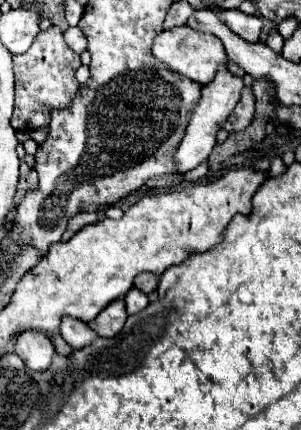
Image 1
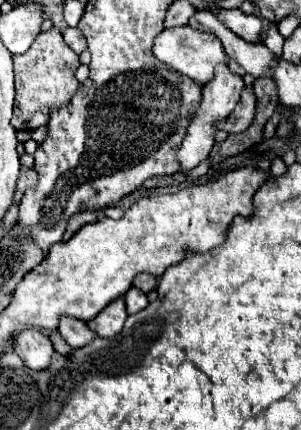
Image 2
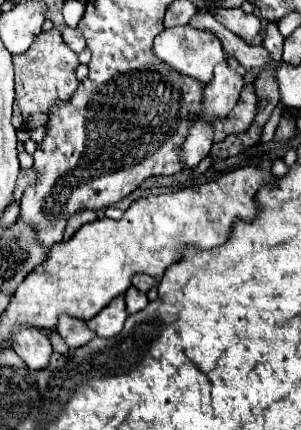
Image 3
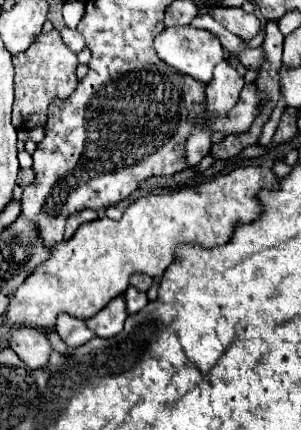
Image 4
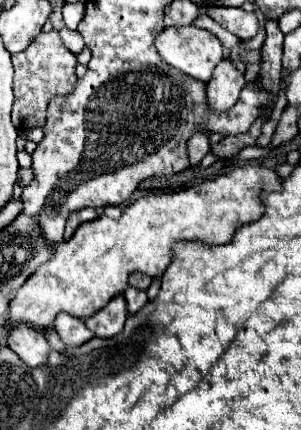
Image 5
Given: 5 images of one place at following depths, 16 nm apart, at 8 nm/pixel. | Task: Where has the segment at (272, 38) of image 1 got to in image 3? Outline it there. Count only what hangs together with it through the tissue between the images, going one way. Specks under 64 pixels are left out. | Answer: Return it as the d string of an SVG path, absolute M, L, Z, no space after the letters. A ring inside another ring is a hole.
M270 22L266 26L266 38L262 42L262 46L268 48L268 52L270 52L270 64L280 64L280 60L282 60L282 42L284 42L284 36L280 34L278 26L274 22Z

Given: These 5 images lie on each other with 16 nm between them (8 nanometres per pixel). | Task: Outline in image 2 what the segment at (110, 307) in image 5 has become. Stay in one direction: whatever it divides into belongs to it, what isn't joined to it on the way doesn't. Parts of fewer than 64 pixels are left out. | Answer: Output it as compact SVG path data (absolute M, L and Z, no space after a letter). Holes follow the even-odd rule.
M124 298L112 300L112 304L108 304L94 320L88 322L88 326L90 326L100 338L112 338L112 336L120 334L126 316L128 316L128 314L126 314L126 306L124 306Z

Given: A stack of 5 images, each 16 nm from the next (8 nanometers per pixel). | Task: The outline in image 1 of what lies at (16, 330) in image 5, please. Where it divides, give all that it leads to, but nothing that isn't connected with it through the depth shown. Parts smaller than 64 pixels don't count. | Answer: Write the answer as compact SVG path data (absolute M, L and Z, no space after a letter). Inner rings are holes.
M24 330L16 336L14 352L24 360L24 364L30 370L42 372L52 362L52 356L56 350L54 350L52 340L40 330Z

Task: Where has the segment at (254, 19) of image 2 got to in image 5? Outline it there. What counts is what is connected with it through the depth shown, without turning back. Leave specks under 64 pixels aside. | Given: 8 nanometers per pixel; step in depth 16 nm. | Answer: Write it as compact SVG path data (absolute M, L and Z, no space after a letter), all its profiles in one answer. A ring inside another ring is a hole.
M210 6L204 10L206 16L210 16L214 22L218 22L222 28L232 32L234 36L242 40L250 40L258 32L258 18L256 14L248 14L242 8L224 8L224 6Z

